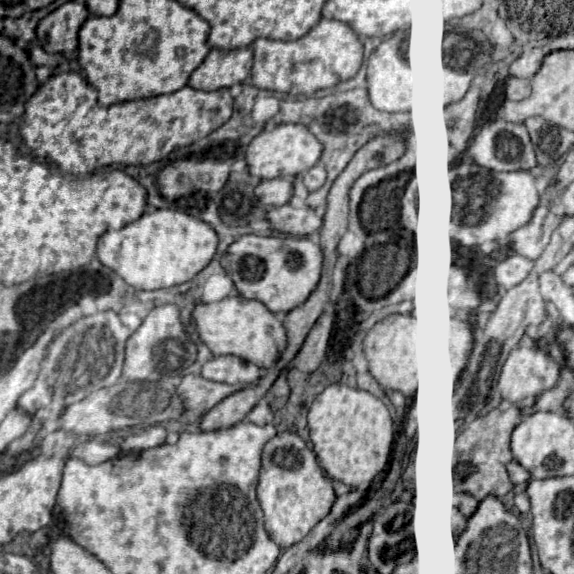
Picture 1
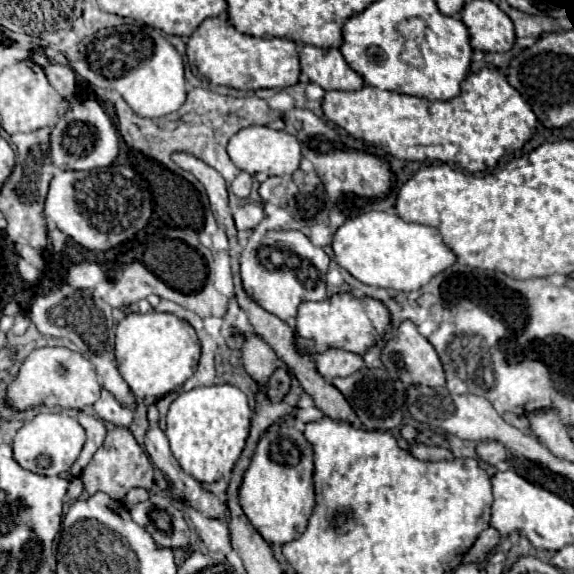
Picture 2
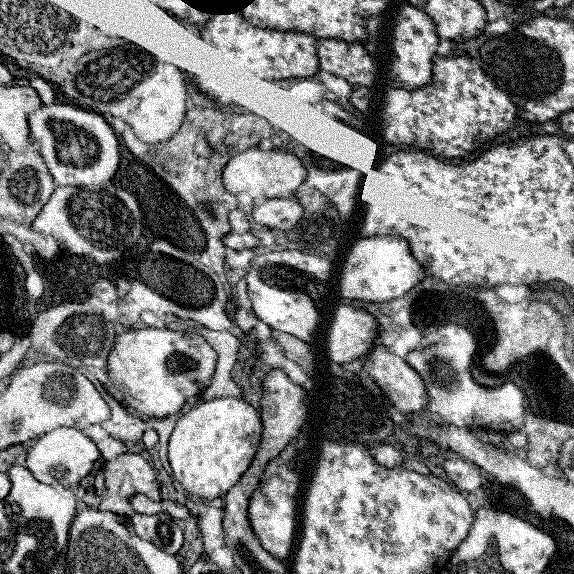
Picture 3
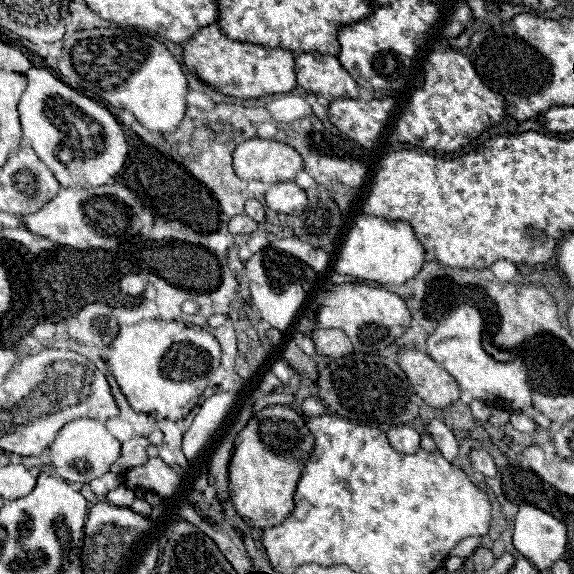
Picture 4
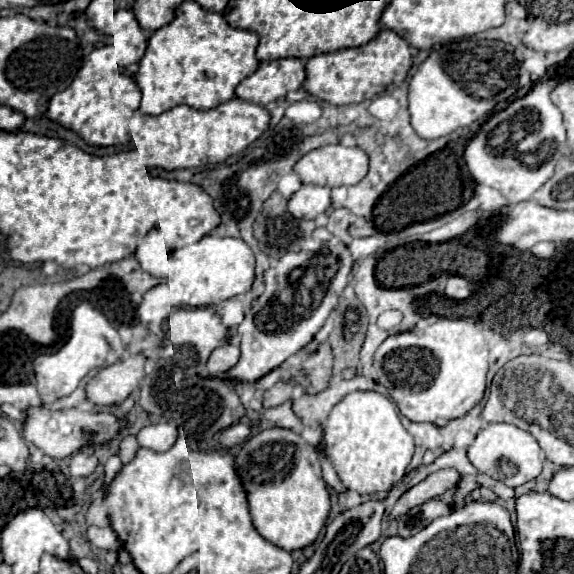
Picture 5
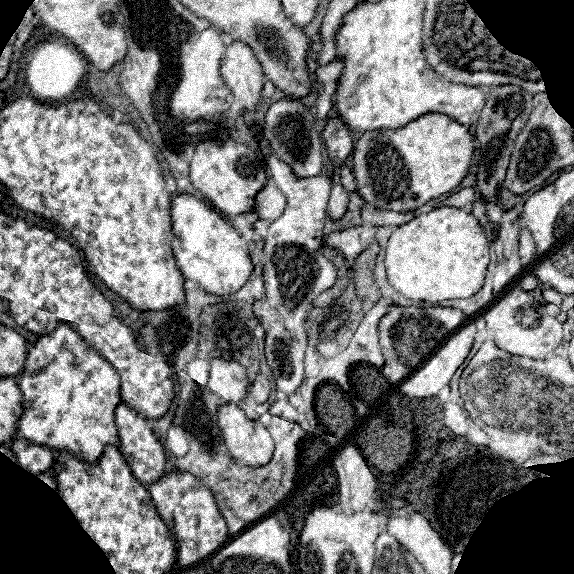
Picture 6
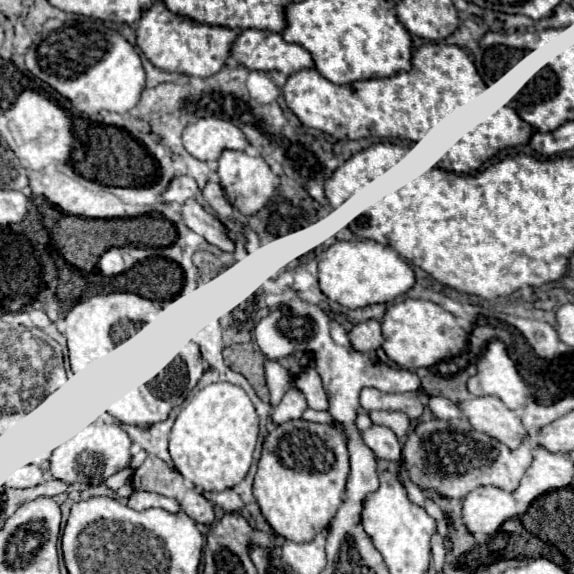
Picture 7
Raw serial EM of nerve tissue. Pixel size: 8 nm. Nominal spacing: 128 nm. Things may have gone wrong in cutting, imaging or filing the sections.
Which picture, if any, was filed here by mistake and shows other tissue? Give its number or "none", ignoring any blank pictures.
none

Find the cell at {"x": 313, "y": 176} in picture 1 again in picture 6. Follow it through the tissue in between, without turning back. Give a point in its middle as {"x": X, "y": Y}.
{"x": 260, "y": 389}

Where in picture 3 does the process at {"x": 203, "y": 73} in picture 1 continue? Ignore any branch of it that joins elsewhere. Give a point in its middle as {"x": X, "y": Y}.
{"x": 350, "y": 61}

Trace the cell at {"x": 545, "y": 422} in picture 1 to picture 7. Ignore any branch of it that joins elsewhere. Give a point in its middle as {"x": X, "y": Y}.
{"x": 93, "y": 452}

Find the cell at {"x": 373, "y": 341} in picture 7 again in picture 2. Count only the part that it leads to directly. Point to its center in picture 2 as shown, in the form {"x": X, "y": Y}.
{"x": 333, "y": 363}

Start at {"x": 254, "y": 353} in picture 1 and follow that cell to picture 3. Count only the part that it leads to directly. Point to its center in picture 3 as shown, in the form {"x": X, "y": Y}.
{"x": 342, "y": 333}

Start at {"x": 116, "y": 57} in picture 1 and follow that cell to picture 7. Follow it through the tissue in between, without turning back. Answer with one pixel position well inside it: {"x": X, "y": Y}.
{"x": 354, "y": 35}

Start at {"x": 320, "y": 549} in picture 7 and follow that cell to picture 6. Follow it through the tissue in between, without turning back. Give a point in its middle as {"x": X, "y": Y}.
{"x": 386, "y": 81}

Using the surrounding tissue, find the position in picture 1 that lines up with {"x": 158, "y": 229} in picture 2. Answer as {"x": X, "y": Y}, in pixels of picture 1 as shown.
{"x": 402, "y": 230}

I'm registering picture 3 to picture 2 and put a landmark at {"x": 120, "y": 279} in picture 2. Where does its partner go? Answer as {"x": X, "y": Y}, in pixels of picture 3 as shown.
{"x": 124, "y": 296}

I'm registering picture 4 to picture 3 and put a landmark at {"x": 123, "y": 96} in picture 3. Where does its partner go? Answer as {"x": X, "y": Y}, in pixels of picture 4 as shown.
{"x": 127, "y": 81}

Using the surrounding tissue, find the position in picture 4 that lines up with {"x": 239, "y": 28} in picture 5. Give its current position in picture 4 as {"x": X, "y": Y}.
{"x": 349, "y": 21}

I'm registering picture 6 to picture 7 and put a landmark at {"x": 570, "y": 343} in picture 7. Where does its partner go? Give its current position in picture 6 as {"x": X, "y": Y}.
{"x": 128, "y": 52}

